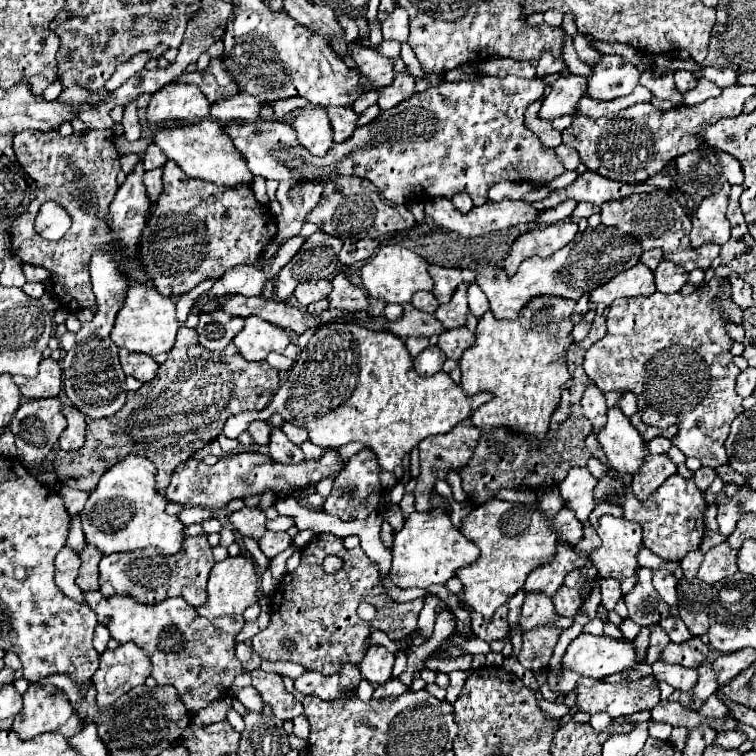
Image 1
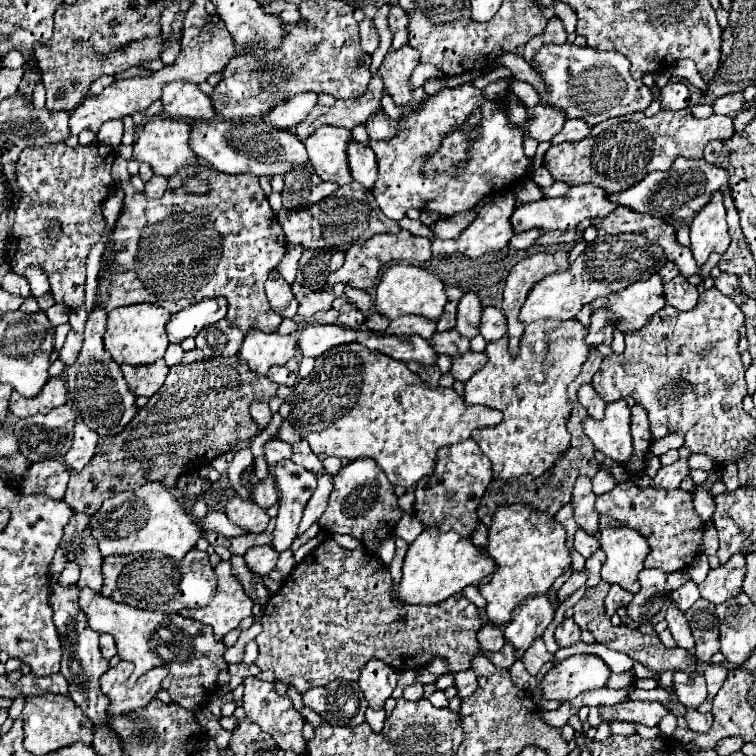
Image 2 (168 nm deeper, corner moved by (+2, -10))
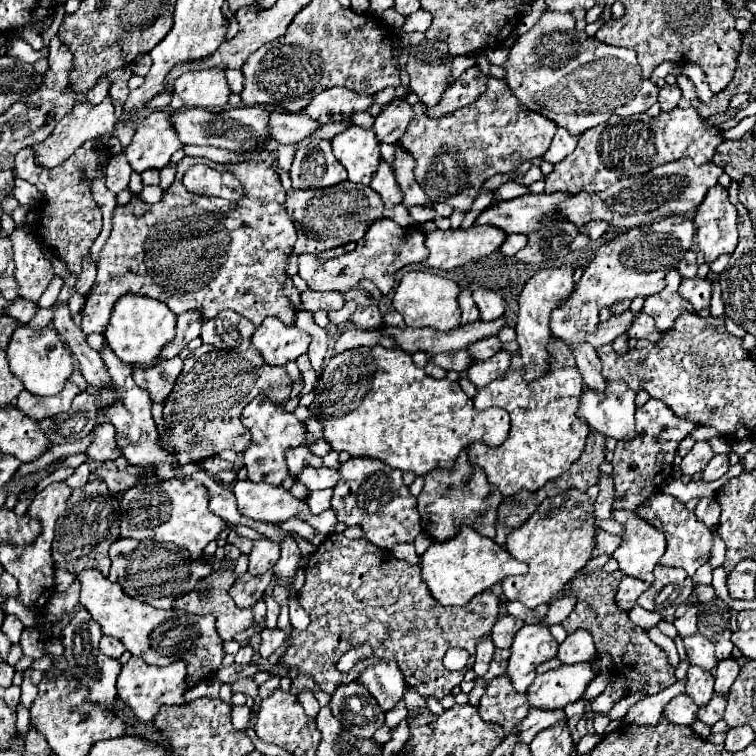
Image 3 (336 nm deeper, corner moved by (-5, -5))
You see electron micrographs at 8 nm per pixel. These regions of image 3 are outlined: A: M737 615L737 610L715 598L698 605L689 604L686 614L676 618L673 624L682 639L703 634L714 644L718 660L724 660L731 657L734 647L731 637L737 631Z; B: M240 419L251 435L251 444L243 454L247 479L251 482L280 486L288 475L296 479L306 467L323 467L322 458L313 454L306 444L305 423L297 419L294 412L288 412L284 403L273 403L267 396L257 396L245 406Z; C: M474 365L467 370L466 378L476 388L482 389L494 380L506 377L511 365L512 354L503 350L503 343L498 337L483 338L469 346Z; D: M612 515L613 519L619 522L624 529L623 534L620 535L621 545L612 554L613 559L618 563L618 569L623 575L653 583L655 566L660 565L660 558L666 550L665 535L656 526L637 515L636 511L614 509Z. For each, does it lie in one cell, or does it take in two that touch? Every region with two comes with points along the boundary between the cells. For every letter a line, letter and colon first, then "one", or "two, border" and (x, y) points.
A: two, border (698, 605), (696, 608), (698, 632)
B: two, border (305, 444), (290, 448), (285, 453), (288, 474)
C: two, border (502, 349), (486, 359), (476, 359), (474, 361)
D: one

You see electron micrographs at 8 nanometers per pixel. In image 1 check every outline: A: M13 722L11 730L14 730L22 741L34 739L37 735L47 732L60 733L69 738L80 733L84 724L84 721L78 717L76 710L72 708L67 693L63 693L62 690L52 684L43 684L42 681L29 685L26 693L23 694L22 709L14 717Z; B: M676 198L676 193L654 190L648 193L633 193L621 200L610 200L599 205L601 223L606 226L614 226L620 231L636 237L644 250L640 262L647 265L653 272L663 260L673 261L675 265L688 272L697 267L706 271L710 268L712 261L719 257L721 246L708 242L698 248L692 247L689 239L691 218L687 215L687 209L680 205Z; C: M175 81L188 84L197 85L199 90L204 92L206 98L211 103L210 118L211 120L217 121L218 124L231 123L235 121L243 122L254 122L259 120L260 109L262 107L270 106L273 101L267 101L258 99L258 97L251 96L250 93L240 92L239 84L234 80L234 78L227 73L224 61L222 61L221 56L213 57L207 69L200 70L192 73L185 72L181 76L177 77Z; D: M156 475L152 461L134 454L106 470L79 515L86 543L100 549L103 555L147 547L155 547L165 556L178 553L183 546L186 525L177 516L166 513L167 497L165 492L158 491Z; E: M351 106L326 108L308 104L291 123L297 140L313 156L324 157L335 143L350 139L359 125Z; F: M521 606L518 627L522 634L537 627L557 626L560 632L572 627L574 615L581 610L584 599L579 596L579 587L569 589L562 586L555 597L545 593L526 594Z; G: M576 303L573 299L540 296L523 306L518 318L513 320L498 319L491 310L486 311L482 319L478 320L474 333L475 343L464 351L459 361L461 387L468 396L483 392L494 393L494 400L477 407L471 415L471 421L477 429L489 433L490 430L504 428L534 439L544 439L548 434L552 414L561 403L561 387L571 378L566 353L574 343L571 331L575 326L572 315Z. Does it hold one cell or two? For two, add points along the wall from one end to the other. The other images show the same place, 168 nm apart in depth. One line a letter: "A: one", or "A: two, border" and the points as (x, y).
A: one
B: two, border (644, 250), (658, 247), (662, 251), (663, 259)
C: two, border (239, 92), (228, 98), (214, 101), (211, 104)
D: one
E: two, border (325, 108), (324, 110), (329, 118), (330, 128), (333, 133), (332, 137), (335, 142)
F: two, border (553, 598), (554, 611), (559, 616), (568, 618), (571, 621)
G: one

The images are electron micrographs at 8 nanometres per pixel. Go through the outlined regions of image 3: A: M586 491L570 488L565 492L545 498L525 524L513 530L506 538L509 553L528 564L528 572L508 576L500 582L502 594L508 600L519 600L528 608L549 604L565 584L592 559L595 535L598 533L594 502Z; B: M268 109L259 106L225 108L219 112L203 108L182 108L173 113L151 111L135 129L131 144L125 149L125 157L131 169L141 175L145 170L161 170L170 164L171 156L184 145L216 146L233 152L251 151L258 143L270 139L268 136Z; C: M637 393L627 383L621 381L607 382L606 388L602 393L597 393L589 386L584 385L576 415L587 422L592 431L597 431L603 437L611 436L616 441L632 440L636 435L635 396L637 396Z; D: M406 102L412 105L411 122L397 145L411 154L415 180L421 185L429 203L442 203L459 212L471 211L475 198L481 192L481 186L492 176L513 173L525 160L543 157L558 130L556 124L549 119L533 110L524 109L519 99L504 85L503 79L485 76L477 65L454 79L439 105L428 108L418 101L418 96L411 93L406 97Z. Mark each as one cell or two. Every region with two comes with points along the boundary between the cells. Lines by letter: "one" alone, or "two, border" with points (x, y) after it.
A: one
B: two, border (172, 113), (169, 118), (170, 126), (175, 136), (183, 145)
C: one
D: two, border (489, 76), (484, 94), (472, 104), (439, 116), (431, 116), (427, 112), (429, 108)

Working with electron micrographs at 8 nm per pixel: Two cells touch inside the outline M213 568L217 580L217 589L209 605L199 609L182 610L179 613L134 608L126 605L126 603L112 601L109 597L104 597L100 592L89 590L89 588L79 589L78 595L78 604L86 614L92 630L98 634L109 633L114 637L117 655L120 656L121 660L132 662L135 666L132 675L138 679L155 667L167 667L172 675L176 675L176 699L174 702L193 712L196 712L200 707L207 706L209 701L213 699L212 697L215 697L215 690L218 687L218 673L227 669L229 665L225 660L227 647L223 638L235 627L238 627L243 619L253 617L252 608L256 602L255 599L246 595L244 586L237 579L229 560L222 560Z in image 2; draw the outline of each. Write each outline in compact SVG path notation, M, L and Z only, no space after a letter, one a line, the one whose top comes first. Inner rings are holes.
M222 560L213 568L217 589L212 601L199 609L182 610L181 615L205 623L212 627L216 639L223 639L243 619L253 617L252 608L256 600L246 595L229 560Z
M79 589L80 605L93 631L109 633L114 637L117 655L121 660L132 662L135 669L132 675L138 679L155 667L167 667L176 675L176 699L174 702L188 711L207 706L215 697L220 671L227 669L225 660L226 644L223 639L216 639L212 627L199 623L195 619L183 617L181 612L161 612L142 610L112 601L100 592Z

